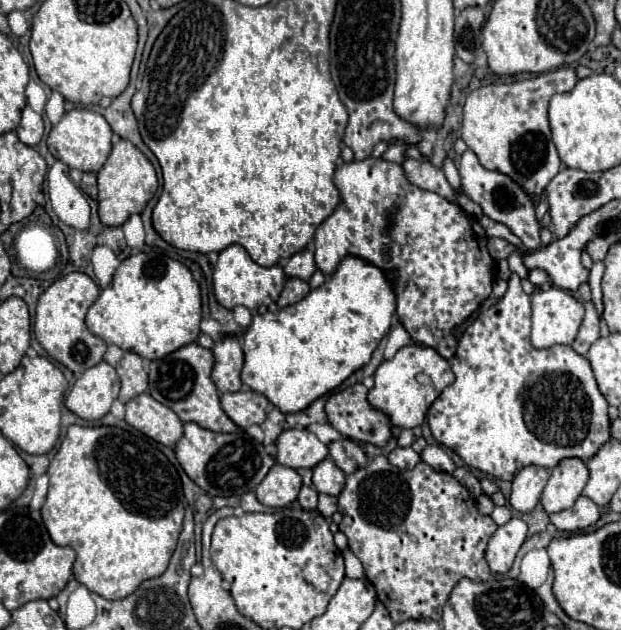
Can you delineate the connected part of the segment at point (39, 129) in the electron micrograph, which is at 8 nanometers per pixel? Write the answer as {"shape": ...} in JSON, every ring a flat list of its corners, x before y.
{"shape":[[31,107,23,109,23,119,17,127,17,135,29,147,35,147,41,141,41,137,43,137,43,119]]}

